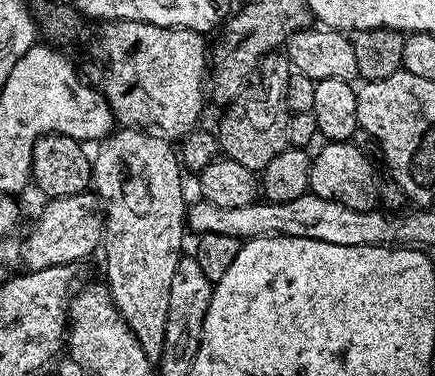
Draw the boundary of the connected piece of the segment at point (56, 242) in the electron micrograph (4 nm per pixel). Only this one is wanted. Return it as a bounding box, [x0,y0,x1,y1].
[18,191,107,270]

